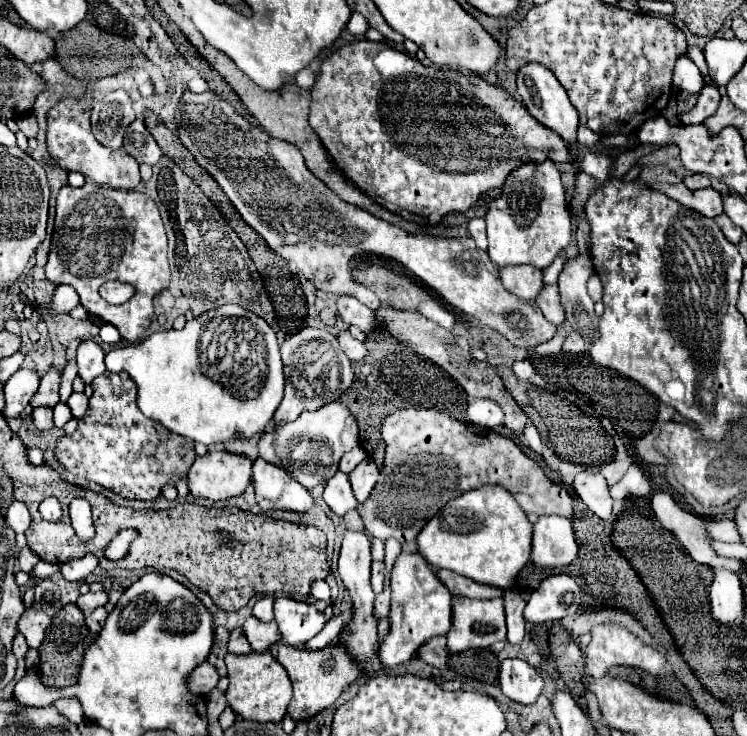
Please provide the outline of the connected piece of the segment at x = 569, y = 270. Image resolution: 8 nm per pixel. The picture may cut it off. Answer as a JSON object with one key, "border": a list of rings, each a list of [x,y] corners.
{"border":[[[578,254],[564,262],[558,276],[558,288],[562,298],[562,308],[566,312],[566,322],[576,330],[586,342],[598,340],[598,316],[594,314],[594,302],[586,292],[586,280],[594,272],[588,254]]]}

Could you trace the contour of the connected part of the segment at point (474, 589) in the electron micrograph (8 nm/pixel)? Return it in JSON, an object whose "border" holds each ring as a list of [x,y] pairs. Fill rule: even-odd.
{"border":[[[436,570],[436,574],[446,584],[446,588],[458,596],[466,596],[466,598],[502,598],[504,596],[504,590],[500,590],[500,588],[494,588],[488,584],[478,584],[478,582],[474,582],[466,576],[460,576],[456,572],[450,572],[450,570]]]}

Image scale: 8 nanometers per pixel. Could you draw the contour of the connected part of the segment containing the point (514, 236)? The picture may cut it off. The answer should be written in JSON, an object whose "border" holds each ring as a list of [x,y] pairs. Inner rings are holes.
{"border":[[[554,162],[520,164],[502,186],[502,194],[488,202],[488,256],[496,266],[532,264],[546,268],[570,244],[572,214],[566,188]]]}

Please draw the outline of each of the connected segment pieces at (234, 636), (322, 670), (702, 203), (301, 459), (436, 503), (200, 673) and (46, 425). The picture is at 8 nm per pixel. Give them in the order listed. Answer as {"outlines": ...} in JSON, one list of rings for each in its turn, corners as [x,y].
{"outlines":[[[[234,628],[234,630],[230,632],[228,652],[234,652],[234,654],[250,654],[250,652],[252,652],[252,646],[250,646],[250,642],[246,640],[246,634],[242,632],[242,628]]],[[[276,642],[270,646],[270,654],[286,668],[286,672],[292,680],[294,696],[292,696],[292,702],[288,704],[288,714],[294,720],[312,718],[318,712],[322,712],[324,708],[332,706],[338,700],[338,696],[342,694],[342,690],[348,688],[352,682],[356,682],[362,676],[360,664],[348,654],[344,644],[326,646],[322,650],[300,650],[300,648],[292,648],[284,642]]],[[[664,182],[652,184],[650,188],[656,190],[656,192],[668,194],[670,198],[678,200],[678,204],[682,204],[684,208],[696,210],[696,212],[700,212],[702,216],[708,216],[708,218],[716,218],[724,212],[720,192],[714,190],[714,188],[688,190],[684,184],[664,184]]],[[[330,402],[316,412],[302,412],[294,422],[286,422],[282,426],[276,424],[272,430],[264,432],[258,440],[258,456],[270,464],[286,468],[288,472],[302,470],[304,474],[328,480],[338,472],[342,454],[358,444],[358,424],[352,412],[340,402]]],[[[404,408],[398,412],[392,412],[382,420],[382,438],[386,442],[386,458],[384,466],[380,470],[378,482],[374,486],[374,492],[370,492],[368,500],[358,506],[358,514],[364,520],[364,528],[380,538],[396,538],[402,544],[404,552],[416,552],[416,538],[418,532],[424,528],[424,524],[450,500],[458,498],[464,490],[478,488],[482,484],[502,484],[512,496],[518,500],[518,504],[530,514],[558,514],[564,518],[570,518],[574,514],[574,498],[572,494],[556,486],[544,470],[538,466],[538,462],[530,460],[510,438],[496,434],[492,430],[458,422],[447,412],[432,409]]],[[[204,662],[192,672],[188,688],[194,694],[210,694],[218,686],[218,680],[220,680],[220,676],[218,676],[216,668],[210,662]]],[[[34,408],[32,418],[34,418],[34,424],[36,424],[40,430],[50,430],[50,428],[54,428],[52,408]]]]}

